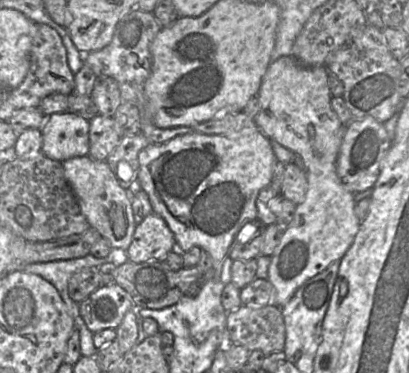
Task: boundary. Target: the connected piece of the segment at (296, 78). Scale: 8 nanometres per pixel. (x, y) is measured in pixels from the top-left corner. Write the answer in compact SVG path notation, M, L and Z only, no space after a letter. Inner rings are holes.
M284 56L269 65L257 94L260 110L254 121L270 139L303 158L306 168L307 191L302 203L296 204L294 217L283 231L268 268L268 280L275 289L274 303L283 307L297 289L308 279L324 271L331 263L341 260L352 245L361 220L355 214L354 193L341 183L336 170L339 148L345 132L331 106L332 94L328 85L329 72L325 66L309 67L293 56Z

